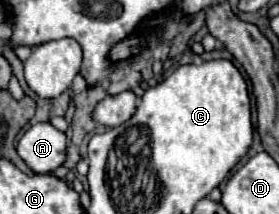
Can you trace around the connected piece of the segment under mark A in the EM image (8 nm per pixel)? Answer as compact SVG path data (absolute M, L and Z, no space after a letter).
M40 122L24 132L16 150L34 172L54 172L66 160L66 134L50 122Z

